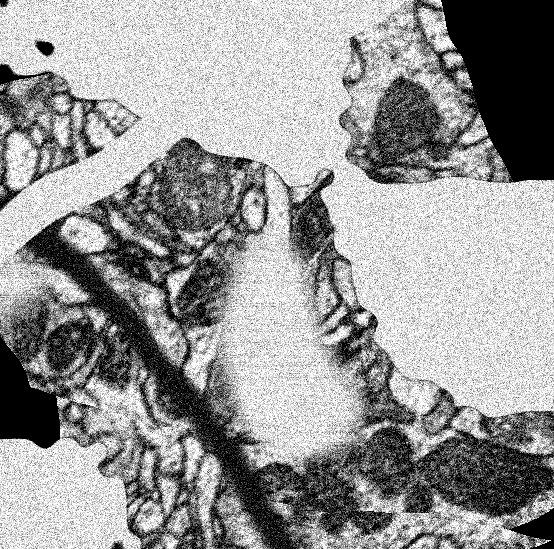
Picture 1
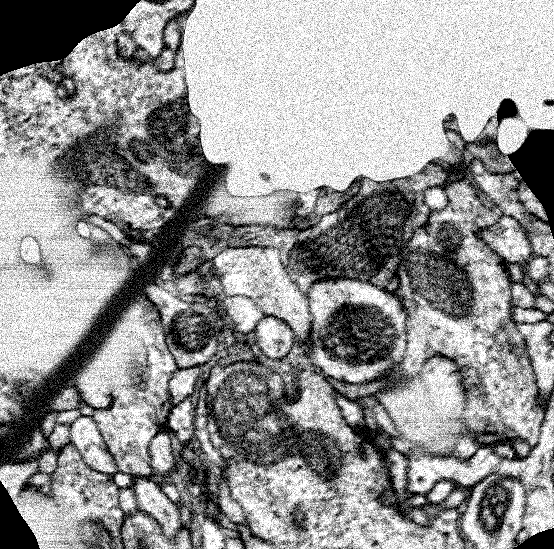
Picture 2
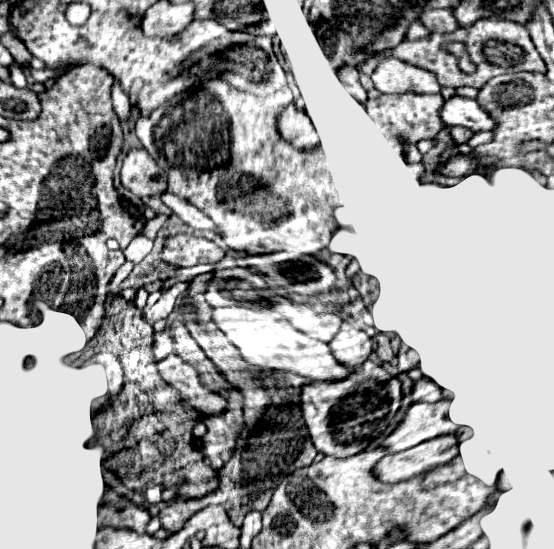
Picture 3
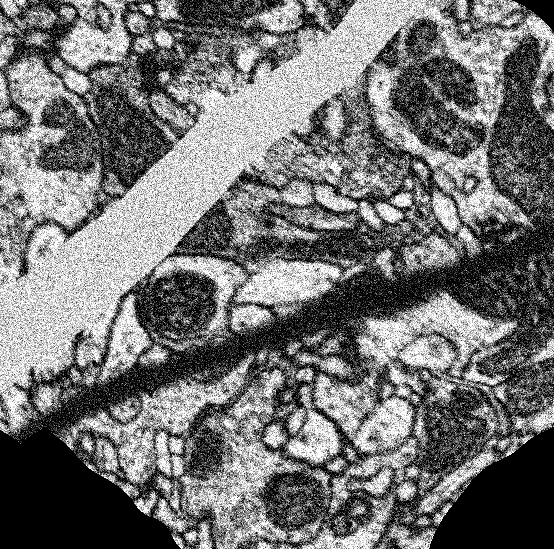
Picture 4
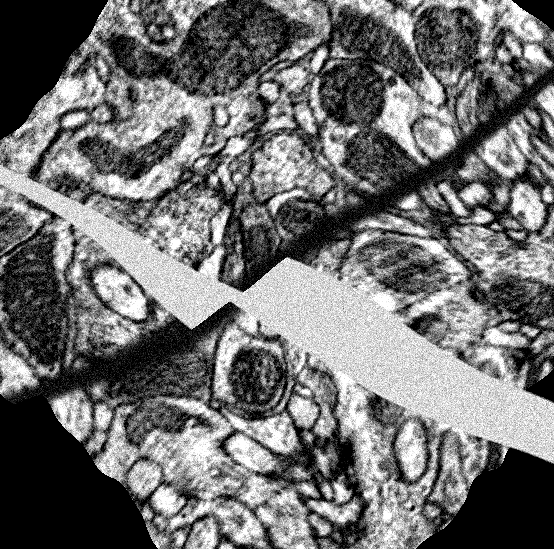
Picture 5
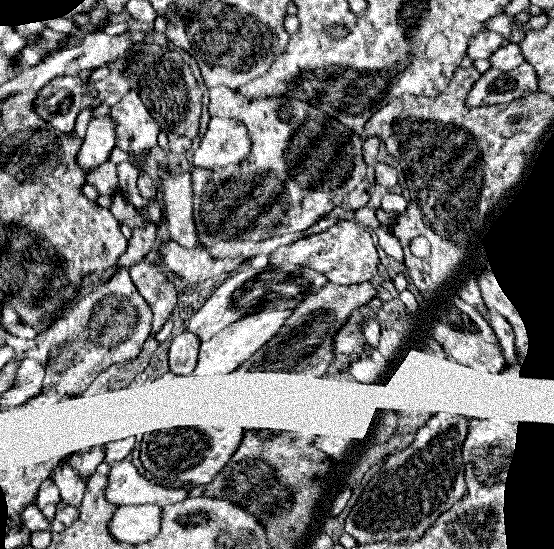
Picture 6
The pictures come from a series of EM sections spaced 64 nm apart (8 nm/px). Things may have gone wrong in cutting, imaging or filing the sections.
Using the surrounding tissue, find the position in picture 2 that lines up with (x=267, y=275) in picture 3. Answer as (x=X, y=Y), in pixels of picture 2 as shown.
(x=187, y=307)

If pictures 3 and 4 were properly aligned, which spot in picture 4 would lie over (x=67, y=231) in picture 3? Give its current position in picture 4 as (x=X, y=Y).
(x=504, y=138)

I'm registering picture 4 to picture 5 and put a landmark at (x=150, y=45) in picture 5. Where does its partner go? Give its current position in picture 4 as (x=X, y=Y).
(x=537, y=79)

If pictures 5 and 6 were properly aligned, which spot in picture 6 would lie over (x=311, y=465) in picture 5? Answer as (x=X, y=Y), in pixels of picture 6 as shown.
(x=76, y=493)

